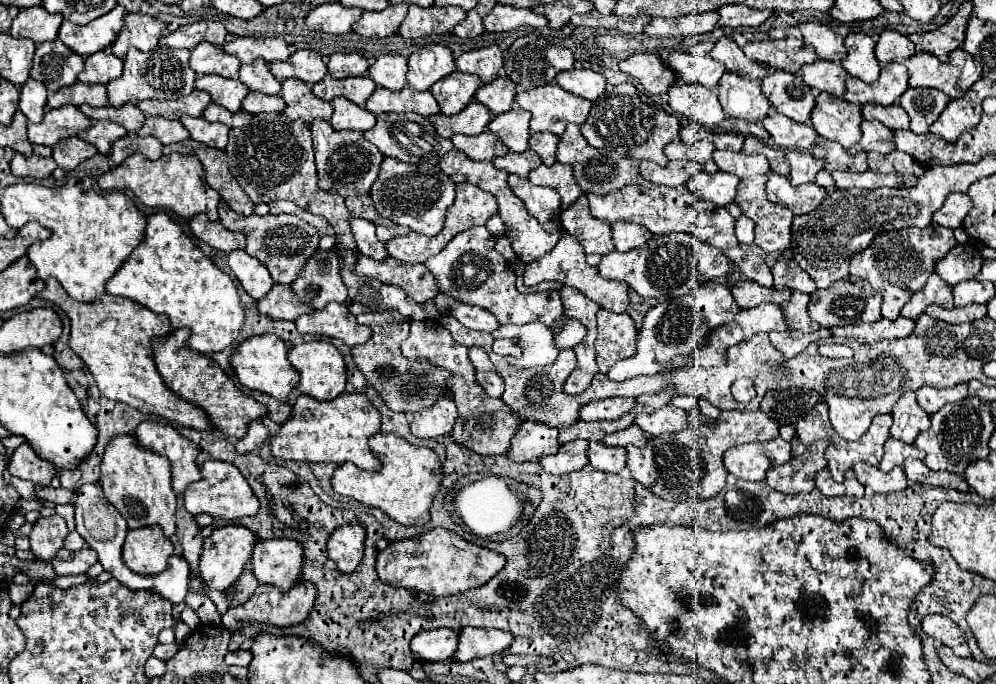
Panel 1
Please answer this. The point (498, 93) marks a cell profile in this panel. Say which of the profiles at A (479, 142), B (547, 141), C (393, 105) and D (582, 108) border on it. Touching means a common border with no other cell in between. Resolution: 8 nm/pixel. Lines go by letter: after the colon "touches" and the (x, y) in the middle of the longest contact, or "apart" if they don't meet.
A: apart
B: apart
C: apart
D: touches (513, 99)

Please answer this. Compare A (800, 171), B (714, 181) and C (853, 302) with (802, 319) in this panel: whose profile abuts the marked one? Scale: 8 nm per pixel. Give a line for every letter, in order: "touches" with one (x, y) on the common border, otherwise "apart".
A: apart
B: apart
C: touches (809, 313)

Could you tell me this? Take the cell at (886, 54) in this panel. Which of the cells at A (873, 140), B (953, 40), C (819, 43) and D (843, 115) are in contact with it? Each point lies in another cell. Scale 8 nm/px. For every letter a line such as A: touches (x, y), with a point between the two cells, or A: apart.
A: apart
B: touches (912, 42)
C: apart
D: apart

